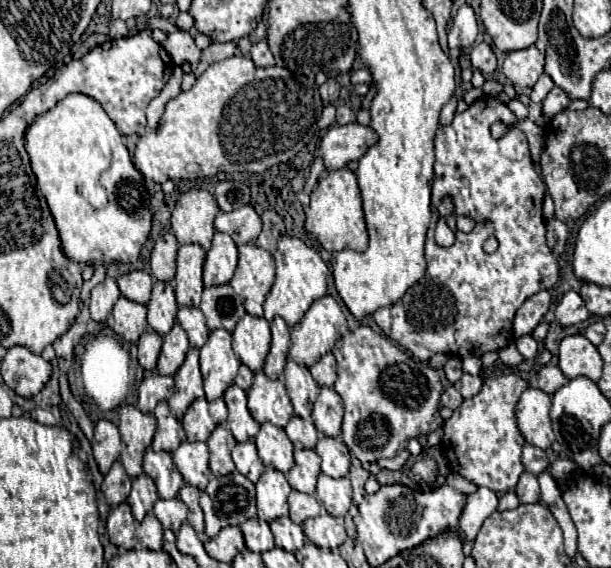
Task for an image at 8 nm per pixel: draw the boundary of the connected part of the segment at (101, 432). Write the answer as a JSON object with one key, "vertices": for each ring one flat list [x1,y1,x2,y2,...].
{"vertices":[[107,419,97,421,95,441,93,441,93,457,95,457,97,467,103,475,109,471,113,461,119,459,121,447,123,447,123,443,121,443,121,435,119,435,117,425,109,423]]}

